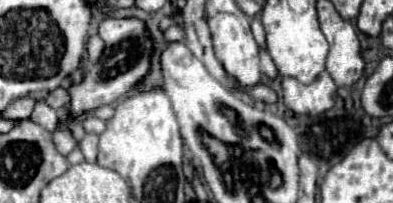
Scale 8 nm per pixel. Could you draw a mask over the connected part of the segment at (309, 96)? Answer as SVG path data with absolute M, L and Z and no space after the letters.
M323 71L313 83L303 85L293 77L283 77L283 101L285 105L303 115L319 115L333 107L335 103L335 91L333 79L327 71Z

